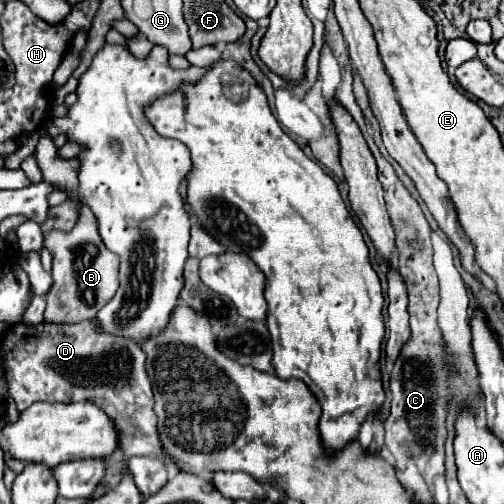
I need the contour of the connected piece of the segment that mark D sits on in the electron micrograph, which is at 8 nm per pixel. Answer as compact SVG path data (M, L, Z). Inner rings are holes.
M81 321L75 325L17 323L7 329L7 335L1 341L1 359L3 359L3 371L5 371L9 395L15 399L19 411L27 409L31 403L37 401L47 401L47 403L91 401L99 409L103 409L109 415L109 419L115 423L115 429L119 431L119 447L123 451L121 473L125 473L127 463L133 455L151 455L157 459L165 457L157 435L157 417L153 413L151 383L145 373L145 355L135 341L99 333L95 331L93 321Z

